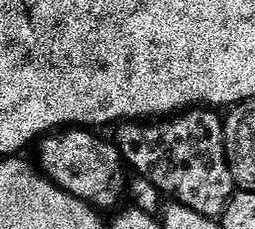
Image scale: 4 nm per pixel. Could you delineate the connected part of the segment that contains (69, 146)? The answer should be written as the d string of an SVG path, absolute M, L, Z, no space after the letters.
M66 128L48 134L37 143L36 162L42 173L64 188L64 192L90 203L99 212L113 211L127 193L128 174L124 169L122 154L113 141L106 139L105 142L94 134L97 133L90 128Z

